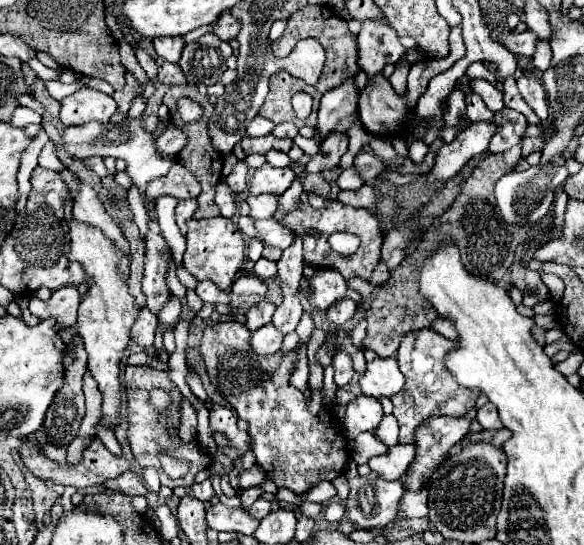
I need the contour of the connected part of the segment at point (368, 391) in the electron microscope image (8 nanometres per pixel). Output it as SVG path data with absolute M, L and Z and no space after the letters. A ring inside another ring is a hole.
M375 358L367 364L367 372L361 376L359 384L365 396L391 398L403 388L405 378L399 370L397 358Z

